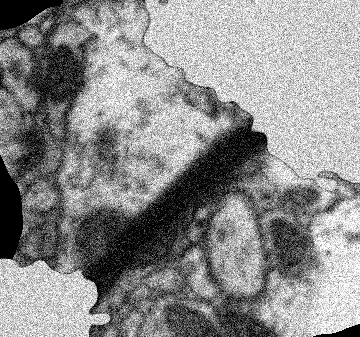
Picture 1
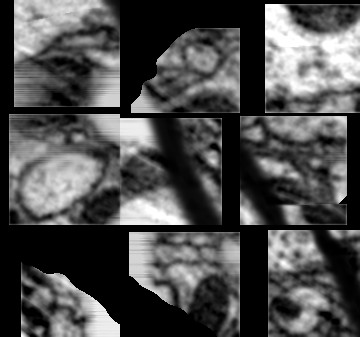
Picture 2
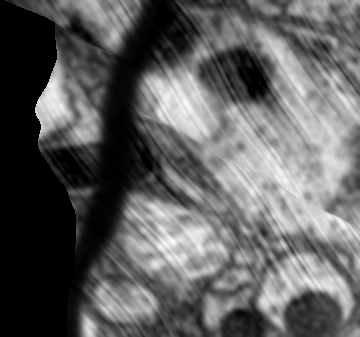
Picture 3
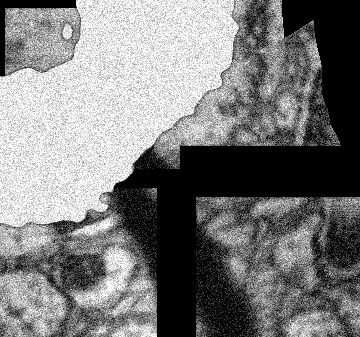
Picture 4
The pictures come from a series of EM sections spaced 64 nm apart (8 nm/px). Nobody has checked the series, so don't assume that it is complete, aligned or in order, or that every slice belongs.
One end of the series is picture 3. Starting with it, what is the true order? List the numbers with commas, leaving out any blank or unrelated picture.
3, 2, 1, 4

